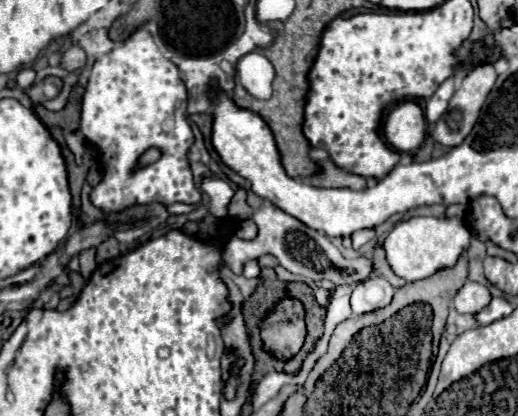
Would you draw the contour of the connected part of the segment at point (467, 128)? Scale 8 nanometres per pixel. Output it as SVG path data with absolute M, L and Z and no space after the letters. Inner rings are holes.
M480 63L478 67L474 67L460 83L458 91L454 93L454 97L450 99L450 105L448 105L448 111L442 115L442 119L436 123L436 129L432 133L432 137L440 143L440 145L446 145L446 147L456 147L464 141L464 137L472 131L474 123L478 121L478 115L480 115L480 107L484 105L492 85L496 83L496 71L494 71L494 65L492 63Z

